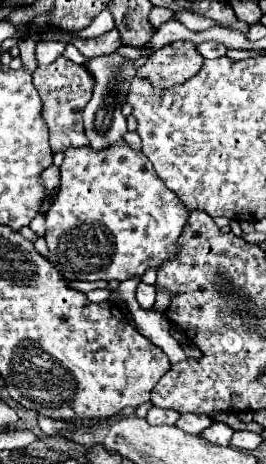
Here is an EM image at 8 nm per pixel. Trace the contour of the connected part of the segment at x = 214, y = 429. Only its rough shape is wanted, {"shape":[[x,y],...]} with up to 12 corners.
{"shape":[[213,422],[201,436],[219,446],[229,446],[233,430]]}

